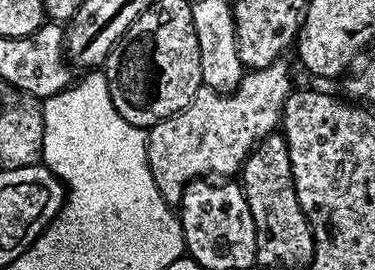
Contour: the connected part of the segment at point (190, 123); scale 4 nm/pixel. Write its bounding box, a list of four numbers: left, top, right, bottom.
[147,59,294,206]

